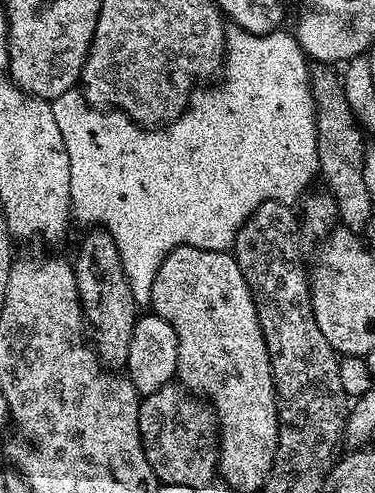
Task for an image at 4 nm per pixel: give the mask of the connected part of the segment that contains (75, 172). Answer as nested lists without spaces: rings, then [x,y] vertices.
[[[281,28],[271,30],[269,34],[247,34],[242,29],[233,29],[226,38],[226,61],[222,67],[224,83],[221,86],[208,86],[205,90],[197,89],[189,100],[188,107],[163,128],[145,128],[120,110],[92,106],[84,98],[83,93],[76,88],[62,92],[62,96],[51,99],[54,120],[58,123],[58,132],[62,132],[64,147],[70,156],[70,196],[73,219],[77,223],[85,222],[85,227],[99,228],[112,237],[118,248],[118,256],[124,265],[137,307],[144,308],[151,303],[154,276],[158,276],[158,268],[162,268],[162,260],[166,260],[171,250],[179,246],[193,246],[203,250],[231,251],[236,245],[236,234],[242,228],[242,224],[263,202],[295,203],[295,198],[299,199],[309,189],[307,186],[312,181],[317,181],[320,161],[316,143],[316,105],[312,99],[310,66],[306,61],[303,48],[296,41],[295,33],[288,31],[287,34],[286,30]]]

